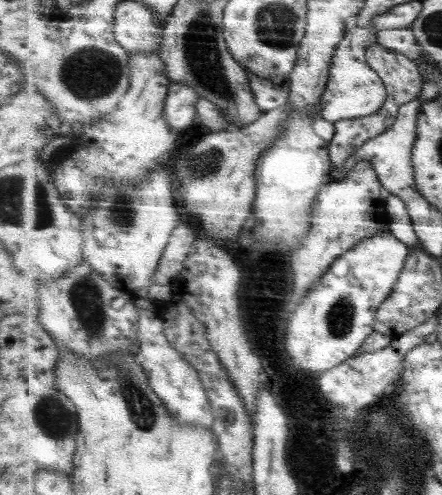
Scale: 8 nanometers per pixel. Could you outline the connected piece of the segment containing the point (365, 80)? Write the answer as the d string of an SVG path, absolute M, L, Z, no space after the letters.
M357 16L348 18L347 38L336 47L328 90L324 92L320 101L324 106L322 114L326 120L335 124L341 120L376 114L386 104L389 95L386 83L370 66L367 56L368 48L378 44L377 36L378 33L360 28Z

